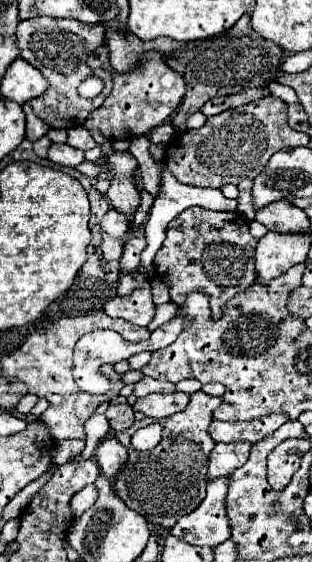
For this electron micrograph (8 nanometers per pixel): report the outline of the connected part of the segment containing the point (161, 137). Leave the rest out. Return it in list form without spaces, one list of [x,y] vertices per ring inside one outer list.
[[[169,123],[159,125],[157,129],[151,131],[149,139],[151,139],[151,143],[167,143],[171,139],[171,125]]]

